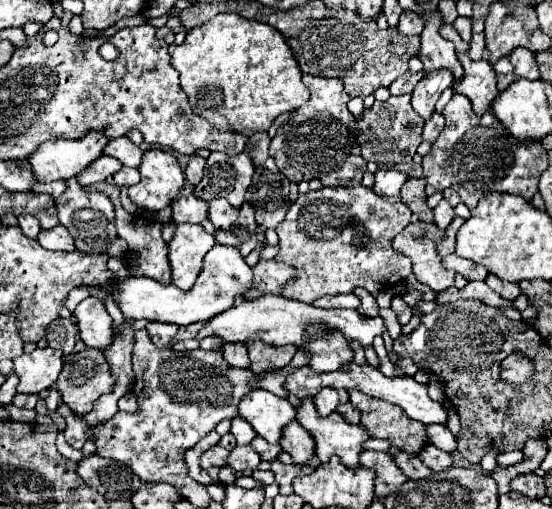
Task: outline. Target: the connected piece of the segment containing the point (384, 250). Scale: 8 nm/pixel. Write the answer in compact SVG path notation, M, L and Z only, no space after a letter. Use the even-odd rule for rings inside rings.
M358 181L300 193L288 209L284 223L276 229L280 237L276 261L298 269L298 277L286 285L286 293L282 295L312 303L324 295L352 293L356 287L376 293L404 281L412 273L412 261L394 251L392 239L410 223L410 215L410 209L398 197L376 195ZM350 207L360 207L358 231L354 229Z

